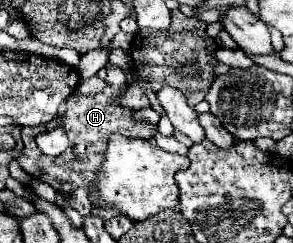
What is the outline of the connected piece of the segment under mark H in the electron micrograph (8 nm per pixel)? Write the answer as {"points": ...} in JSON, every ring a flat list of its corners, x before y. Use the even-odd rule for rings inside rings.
{"points":[[105,85,105,89,97,95,71,95,67,99,67,111,65,117,61,119,61,127,65,127,67,135,69,135,69,147,57,155,57,157,49,157,45,153,39,151,35,137,39,133,43,133,45,129,55,127,55,121,59,121,59,117,55,117,51,123,45,123,43,127,21,127,21,139,25,143,23,153,19,155,19,165,21,169,31,175,37,177,45,183,49,183,57,193,65,193,65,195,73,195,73,191,77,189,85,189,89,193,89,201,97,207,99,199,95,199,95,171,93,171,93,161,103,161,103,153,107,151,107,139,113,133,121,133,121,135,129,135,129,137,143,137,143,139,153,139,157,133,157,125,151,125,147,121,135,121,133,119,133,109,121,107,119,105,119,97,125,93,125,85,123,87,113,87,113,85]]}

